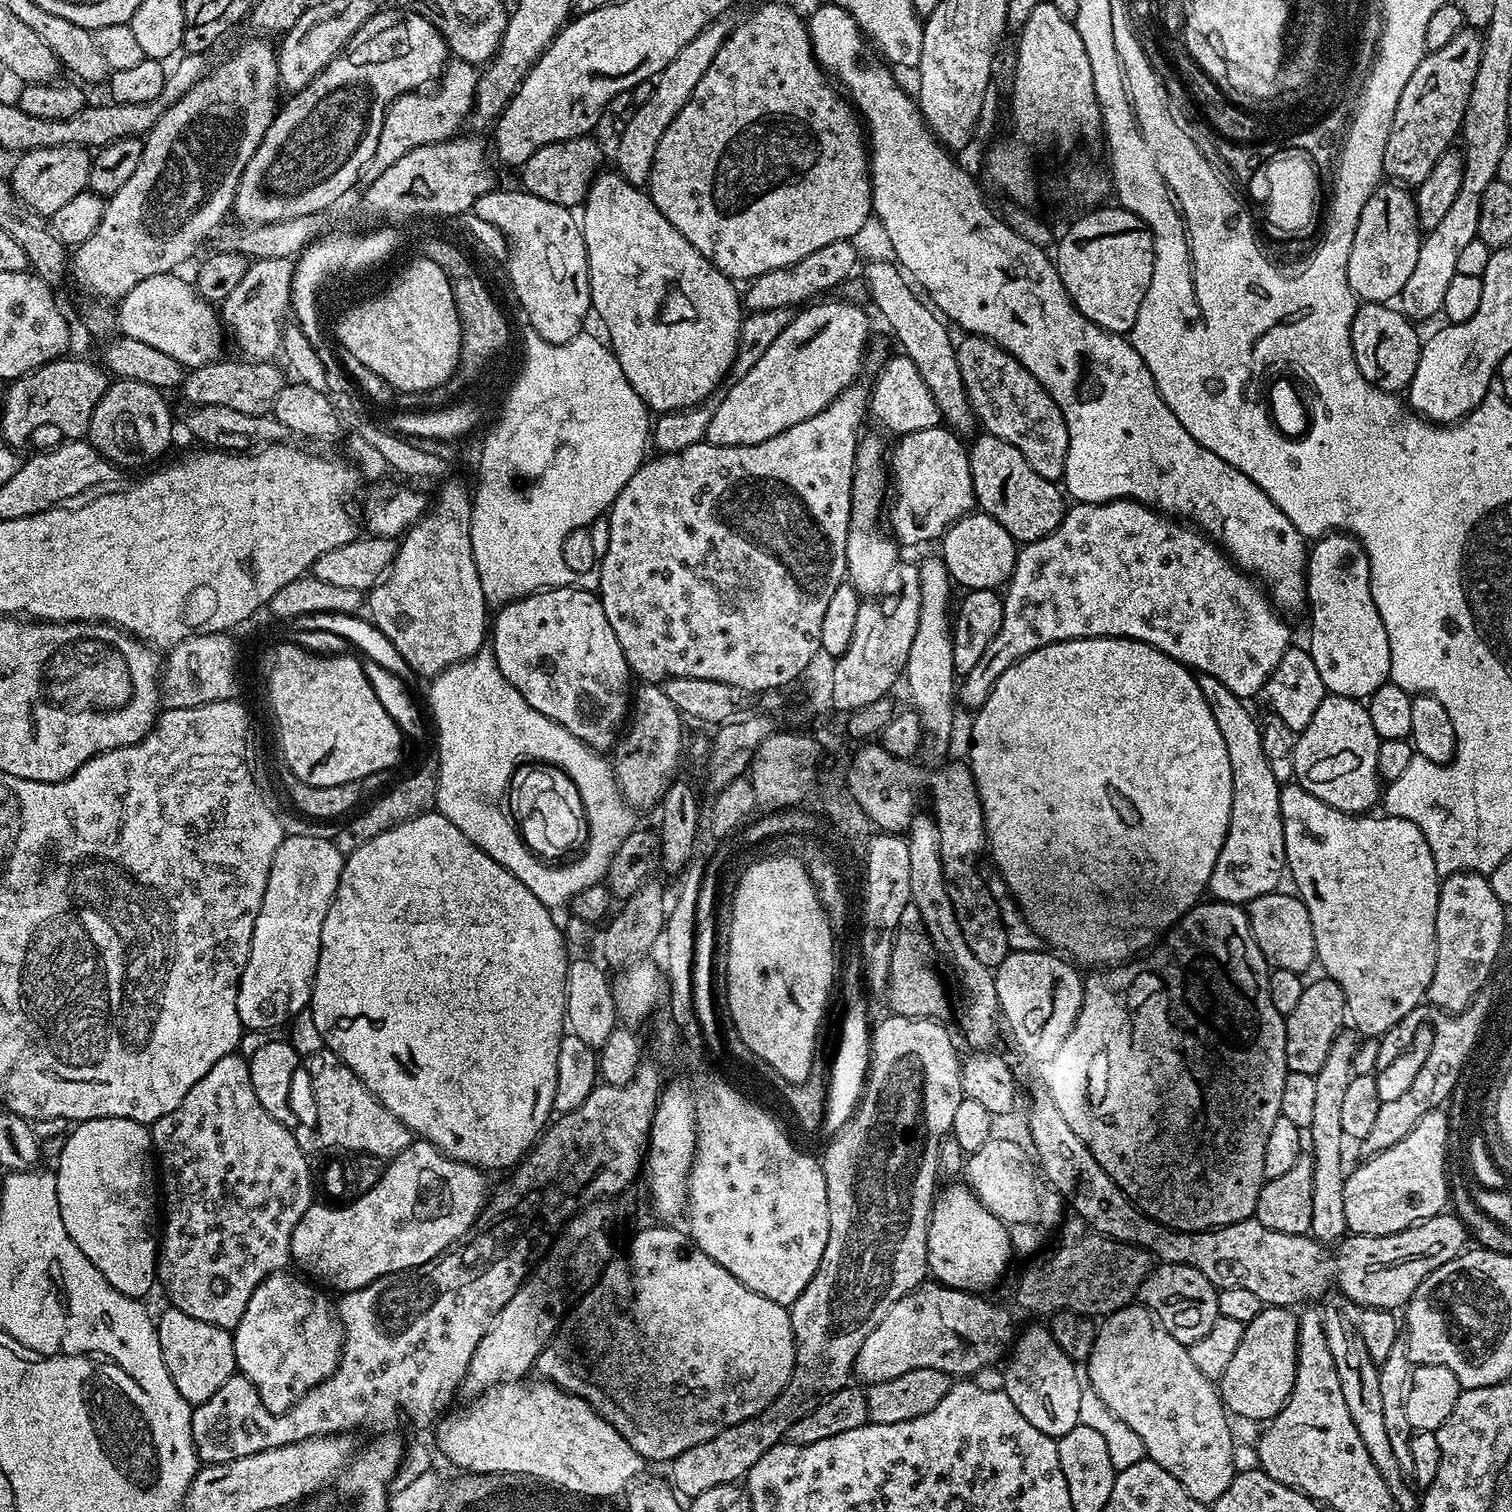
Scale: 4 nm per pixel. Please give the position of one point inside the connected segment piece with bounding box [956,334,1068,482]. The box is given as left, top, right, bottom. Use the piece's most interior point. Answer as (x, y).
(1007, 400)

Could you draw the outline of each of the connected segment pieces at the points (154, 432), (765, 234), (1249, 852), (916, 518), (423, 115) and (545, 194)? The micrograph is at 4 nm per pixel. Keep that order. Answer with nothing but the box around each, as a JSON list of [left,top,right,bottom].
[[88,379,172,468],[646,4,873,282],[1199,673,1288,906],[890,426,976,545],[362,59,480,185],[519,135,601,209]]

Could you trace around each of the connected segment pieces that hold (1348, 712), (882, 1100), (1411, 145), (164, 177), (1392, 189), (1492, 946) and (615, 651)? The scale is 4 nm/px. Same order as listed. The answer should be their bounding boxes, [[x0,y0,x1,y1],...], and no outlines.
[[1292,695,1382,814],[670,1014,966,1498],[1384,27,1484,186],[70,39,280,301],[1346,183,1421,302],[1427,872,1506,1014],[490,586,630,750]]

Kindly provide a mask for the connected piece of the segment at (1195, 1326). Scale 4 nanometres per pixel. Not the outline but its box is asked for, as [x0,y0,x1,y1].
[1138,1263,1221,1346]

